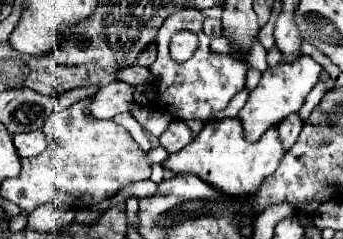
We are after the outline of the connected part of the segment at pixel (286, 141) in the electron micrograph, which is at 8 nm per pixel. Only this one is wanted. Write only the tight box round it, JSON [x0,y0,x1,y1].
[278,112,302,150]

